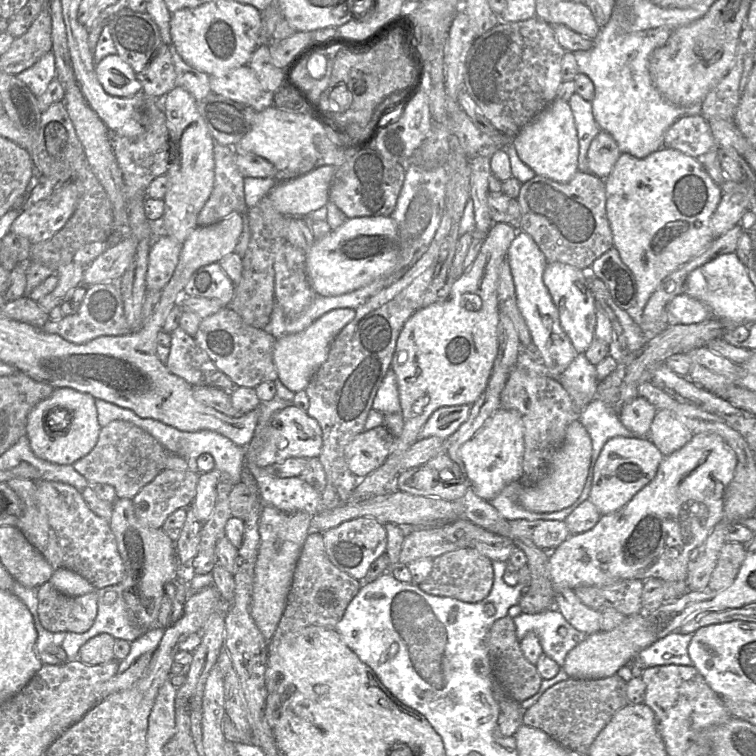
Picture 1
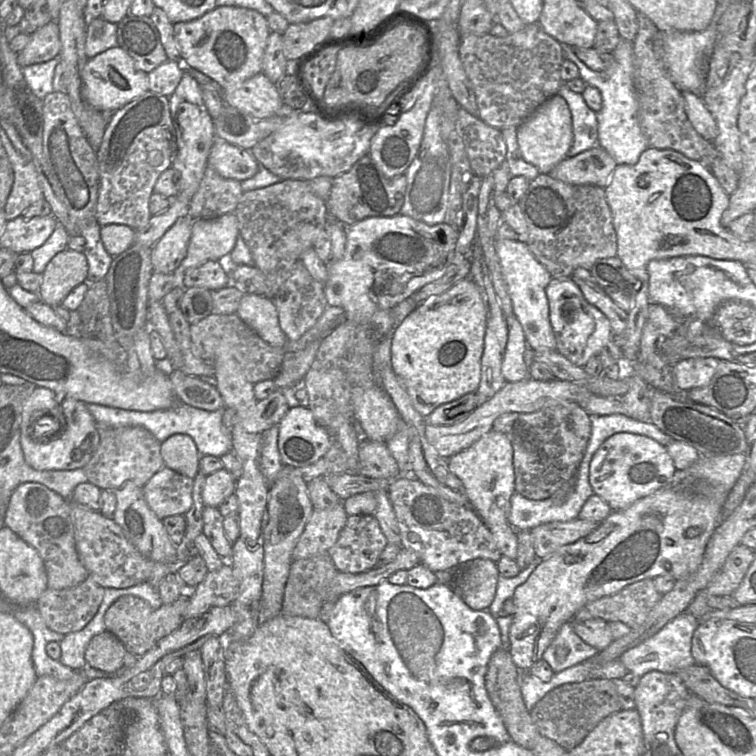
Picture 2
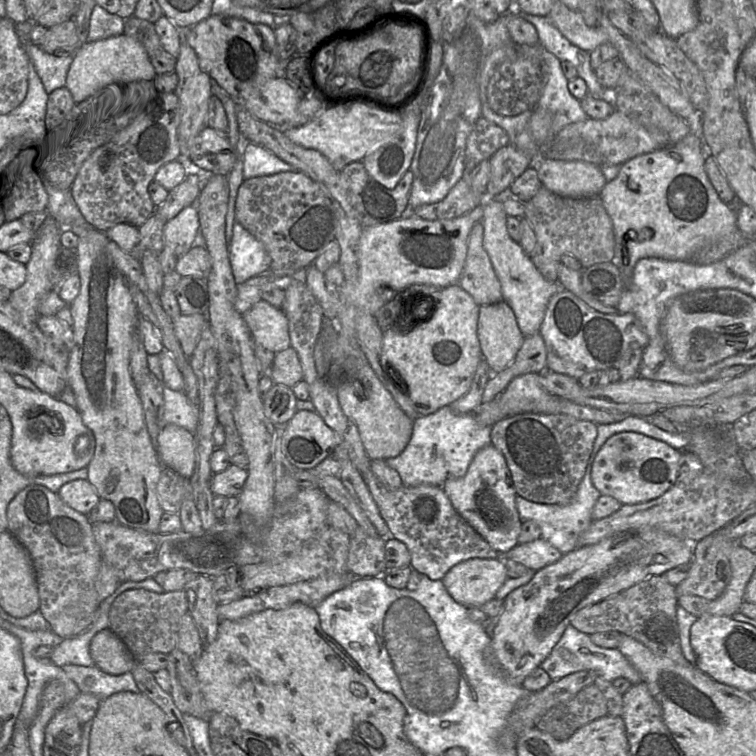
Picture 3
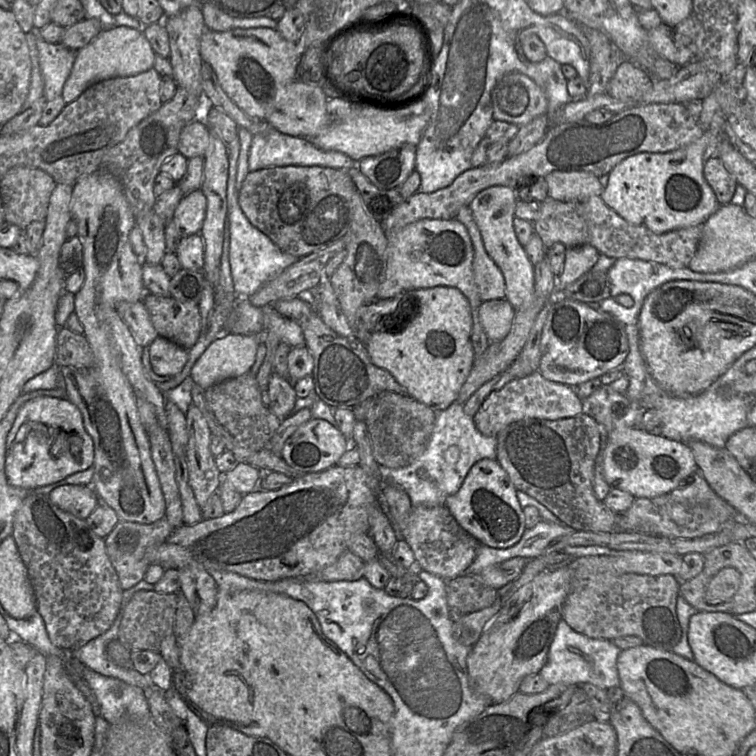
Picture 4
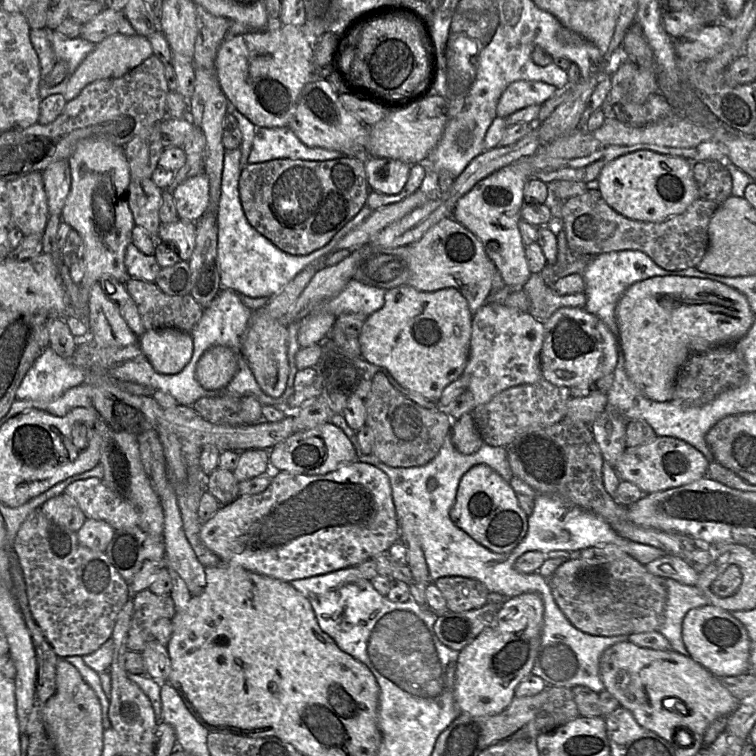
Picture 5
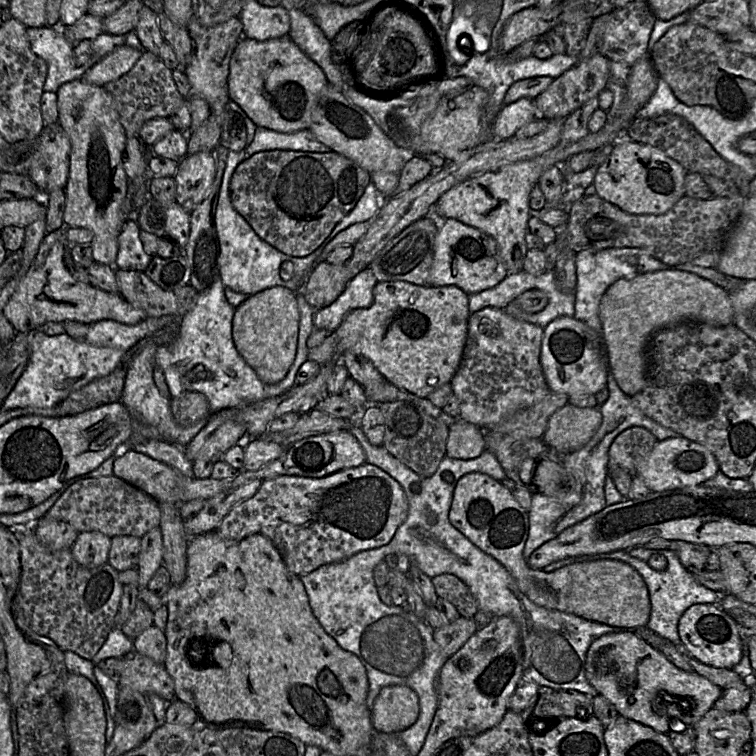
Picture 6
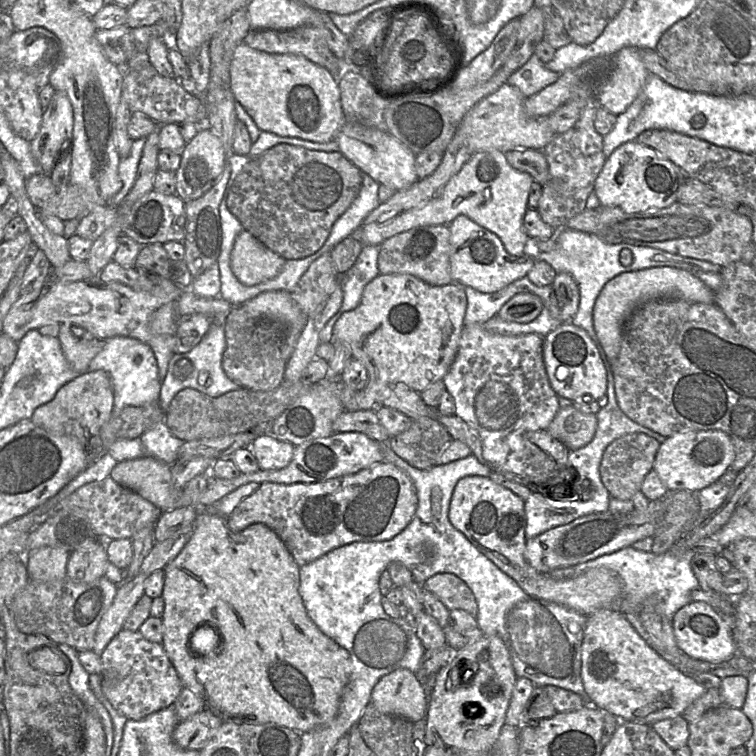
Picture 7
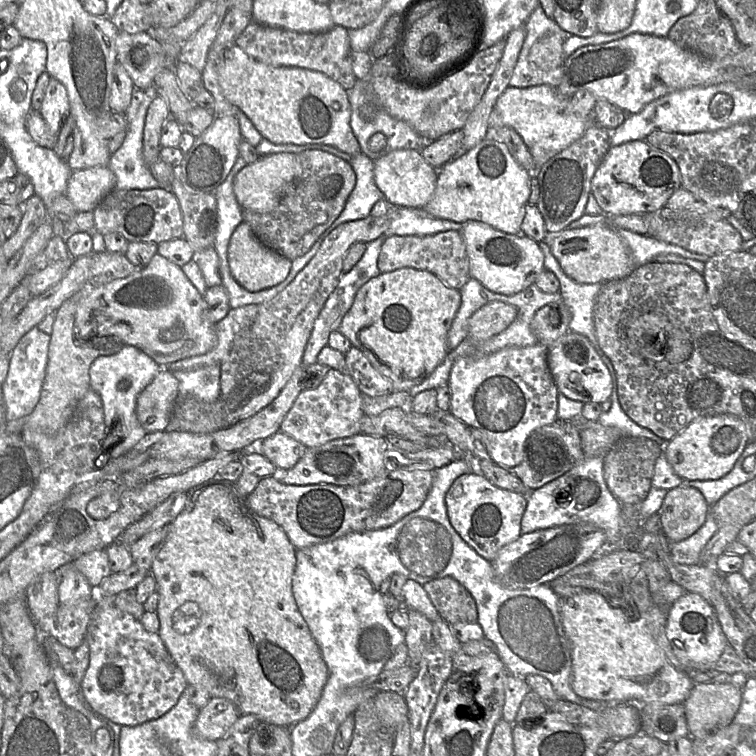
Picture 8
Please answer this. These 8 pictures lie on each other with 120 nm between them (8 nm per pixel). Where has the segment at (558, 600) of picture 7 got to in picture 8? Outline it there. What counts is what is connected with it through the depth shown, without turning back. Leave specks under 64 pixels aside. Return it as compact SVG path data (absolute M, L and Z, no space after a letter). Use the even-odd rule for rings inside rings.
M480 473L459 476L448 490L445 503L448 519L459 536L480 556L492 562L498 552L521 535L527 495L494 486Z

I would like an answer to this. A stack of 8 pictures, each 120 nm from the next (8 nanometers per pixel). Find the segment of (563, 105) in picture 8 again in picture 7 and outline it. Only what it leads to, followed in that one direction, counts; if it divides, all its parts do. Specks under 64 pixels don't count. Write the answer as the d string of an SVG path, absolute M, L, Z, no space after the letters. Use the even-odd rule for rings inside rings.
M504 83L465 114L459 128L465 133L472 154L487 150L499 150L503 153L515 149L543 151L556 133L551 129L547 117L530 117L526 114L525 99L518 88Z

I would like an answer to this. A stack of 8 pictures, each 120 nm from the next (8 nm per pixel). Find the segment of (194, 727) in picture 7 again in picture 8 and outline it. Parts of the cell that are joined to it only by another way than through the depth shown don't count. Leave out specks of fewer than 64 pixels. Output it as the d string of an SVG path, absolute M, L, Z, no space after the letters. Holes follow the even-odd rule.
M212 697L199 709L193 732L202 739L216 741L228 732L240 715L232 701L222 697Z

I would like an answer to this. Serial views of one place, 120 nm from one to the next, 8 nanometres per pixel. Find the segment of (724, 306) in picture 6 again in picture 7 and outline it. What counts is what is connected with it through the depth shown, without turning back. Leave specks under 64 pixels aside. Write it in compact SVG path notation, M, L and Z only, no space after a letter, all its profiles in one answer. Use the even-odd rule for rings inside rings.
M675 267L635 270L621 273L611 279L601 290L593 309L594 330L609 363L612 363L619 354L623 329L629 317L642 304L657 299L680 299L713 304L715 292L689 271Z

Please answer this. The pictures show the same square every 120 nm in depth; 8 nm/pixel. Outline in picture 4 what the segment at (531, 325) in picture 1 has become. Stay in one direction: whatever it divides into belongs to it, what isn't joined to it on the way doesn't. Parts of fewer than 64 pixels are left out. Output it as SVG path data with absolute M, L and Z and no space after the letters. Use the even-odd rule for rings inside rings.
M491 186L480 191L469 204L474 221L481 233L488 256L501 271L505 283L505 298L515 311L525 310L533 301L534 265L518 242L513 228L516 190L507 186ZM589 244L566 248L563 271L555 276L552 292L562 292L567 285L591 270L598 257L599 252Z

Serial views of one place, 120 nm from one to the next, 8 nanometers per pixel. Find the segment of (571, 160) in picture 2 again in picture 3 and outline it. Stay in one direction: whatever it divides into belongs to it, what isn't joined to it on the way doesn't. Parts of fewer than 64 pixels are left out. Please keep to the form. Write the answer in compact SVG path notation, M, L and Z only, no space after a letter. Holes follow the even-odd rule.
M533 156L531 167L536 170L542 186L565 197L585 198L599 195L607 183L599 166L582 160L555 160Z

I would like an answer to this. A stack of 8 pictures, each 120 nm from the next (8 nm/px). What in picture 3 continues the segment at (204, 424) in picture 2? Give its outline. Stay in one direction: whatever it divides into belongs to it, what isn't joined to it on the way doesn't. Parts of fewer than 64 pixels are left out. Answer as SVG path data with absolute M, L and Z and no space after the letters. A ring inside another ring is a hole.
M164 385L163 424L175 424L195 433L199 420L199 406L191 403L184 391L174 391Z

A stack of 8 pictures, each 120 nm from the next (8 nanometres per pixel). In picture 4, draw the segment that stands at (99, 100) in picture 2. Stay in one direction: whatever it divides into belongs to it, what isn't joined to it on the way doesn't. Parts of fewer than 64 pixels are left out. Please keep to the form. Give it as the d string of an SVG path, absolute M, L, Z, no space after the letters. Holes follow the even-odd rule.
M128 27L104 29L89 44L77 50L71 73L62 91L65 104L72 103L95 83L115 77L134 76L151 69L155 56L141 30Z

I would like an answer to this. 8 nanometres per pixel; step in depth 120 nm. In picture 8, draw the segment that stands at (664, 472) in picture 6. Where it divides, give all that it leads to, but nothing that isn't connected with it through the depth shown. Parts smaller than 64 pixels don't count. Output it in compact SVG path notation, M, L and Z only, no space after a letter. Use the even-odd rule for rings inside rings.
M733 414L696 418L684 430L667 441L662 452L674 472L684 481L716 480L726 475L750 442L745 422Z

